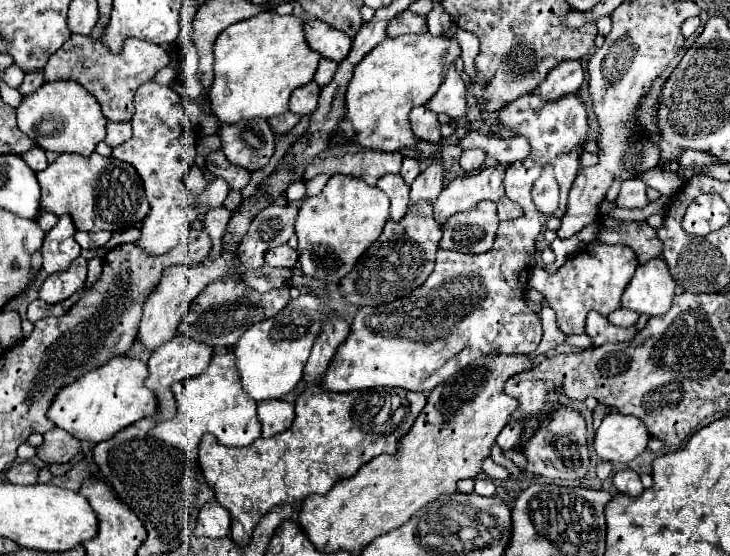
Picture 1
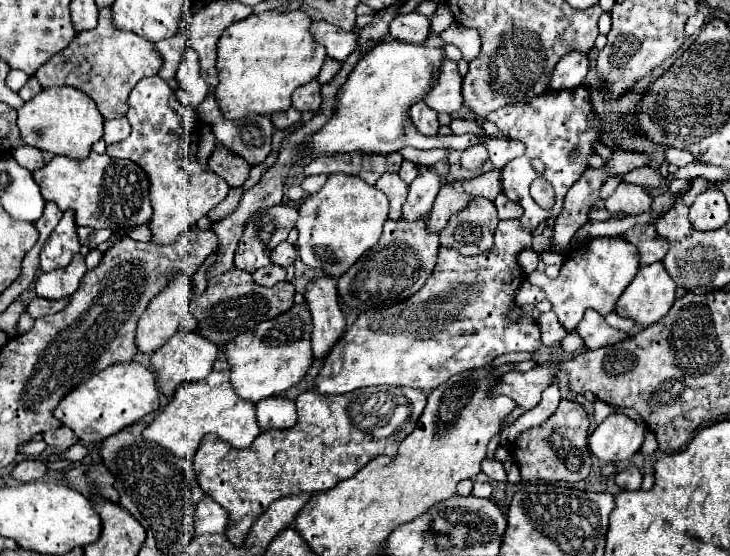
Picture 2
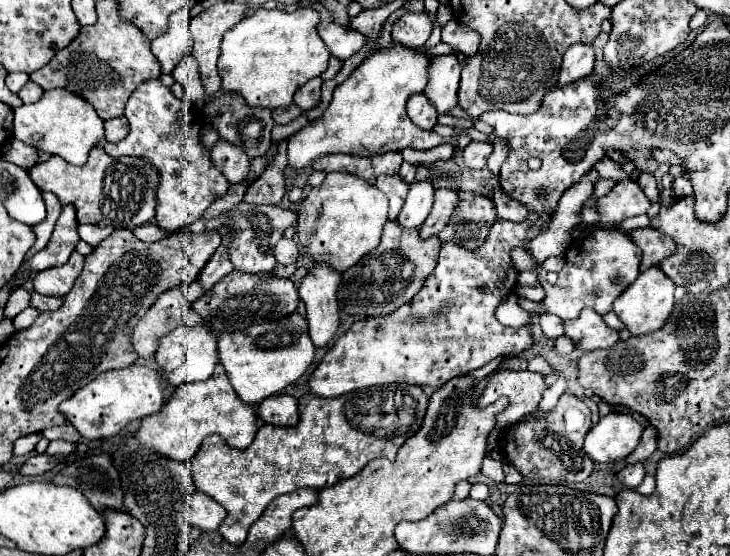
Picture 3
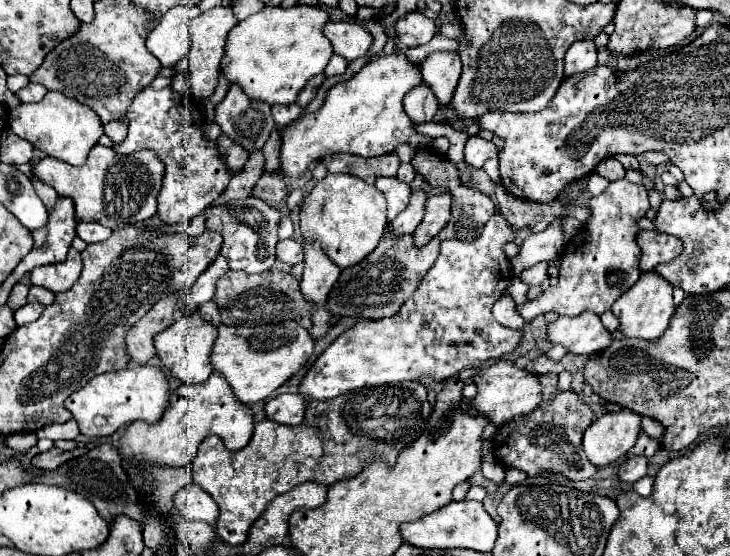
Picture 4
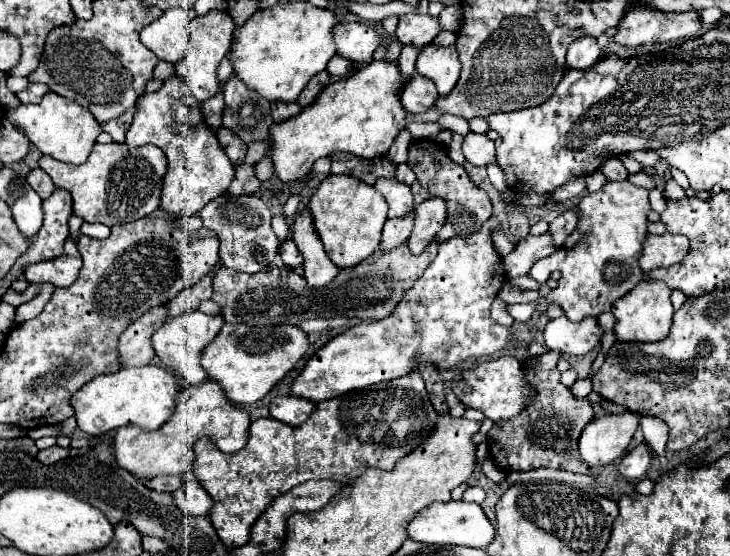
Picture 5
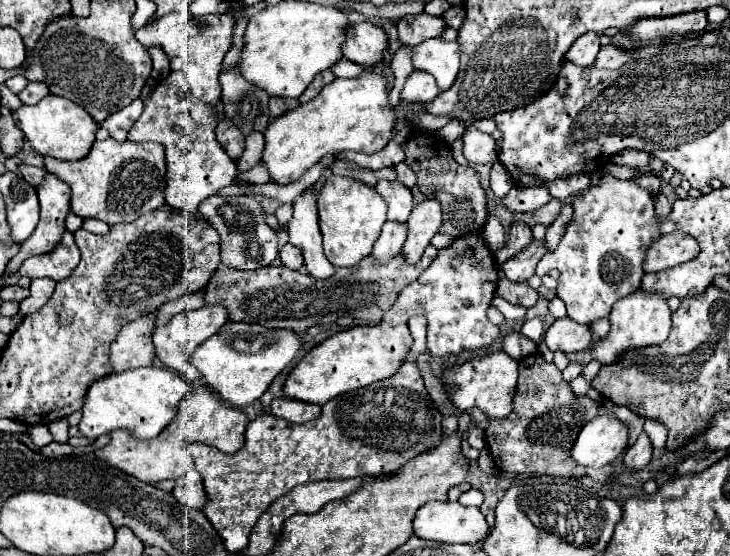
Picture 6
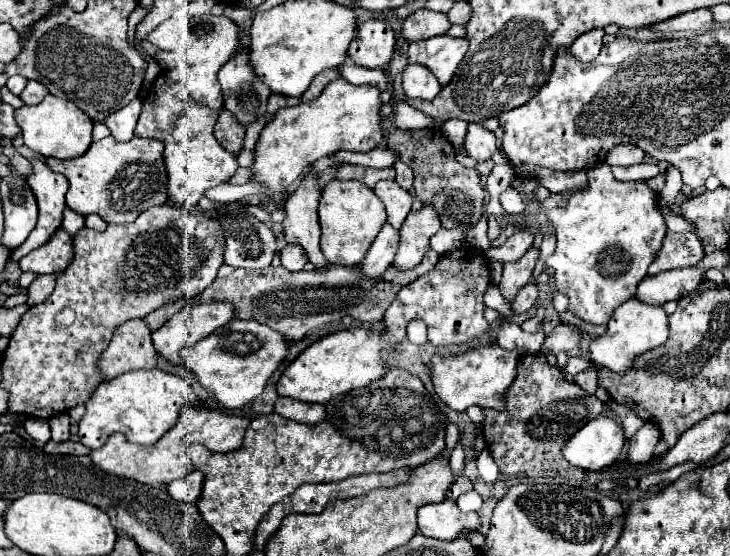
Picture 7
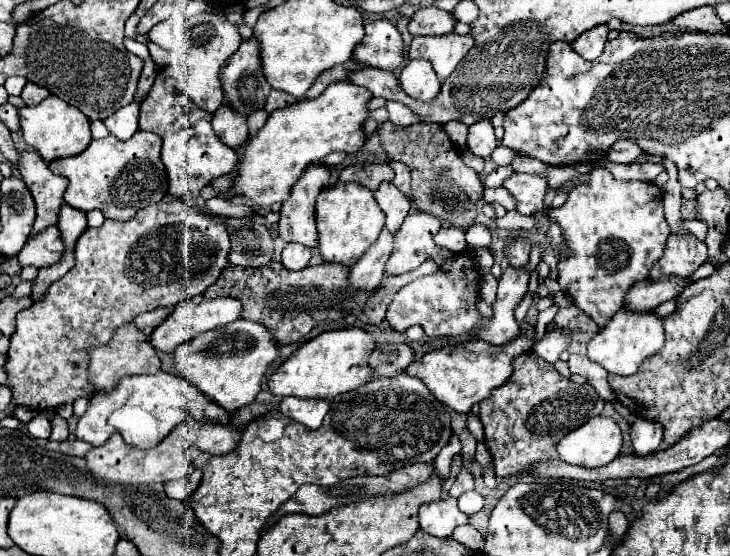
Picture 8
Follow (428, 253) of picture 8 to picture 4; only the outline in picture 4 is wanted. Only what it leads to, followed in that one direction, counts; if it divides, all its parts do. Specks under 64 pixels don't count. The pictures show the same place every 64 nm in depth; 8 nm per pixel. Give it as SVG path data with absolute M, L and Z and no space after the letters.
M436 194L432 198L426 200L424 206L424 218L418 224L414 236L414 244L418 248L422 248L424 244L428 244L448 222L450 218L450 196L448 194Z

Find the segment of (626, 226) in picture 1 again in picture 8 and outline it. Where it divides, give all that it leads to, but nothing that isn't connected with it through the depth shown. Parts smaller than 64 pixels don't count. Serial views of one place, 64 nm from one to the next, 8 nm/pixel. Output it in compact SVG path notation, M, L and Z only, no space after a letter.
M670 234L664 256L656 262L658 276L678 276L690 278L704 262L708 262L708 248L696 236L676 236Z

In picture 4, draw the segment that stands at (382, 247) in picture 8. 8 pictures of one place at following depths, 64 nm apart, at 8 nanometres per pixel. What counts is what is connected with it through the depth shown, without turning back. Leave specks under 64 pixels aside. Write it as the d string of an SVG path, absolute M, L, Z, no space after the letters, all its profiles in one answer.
M412 192L412 200L404 212L400 212L392 222L388 222L388 234L392 236L406 236L416 230L424 216L424 202L426 196L424 192Z

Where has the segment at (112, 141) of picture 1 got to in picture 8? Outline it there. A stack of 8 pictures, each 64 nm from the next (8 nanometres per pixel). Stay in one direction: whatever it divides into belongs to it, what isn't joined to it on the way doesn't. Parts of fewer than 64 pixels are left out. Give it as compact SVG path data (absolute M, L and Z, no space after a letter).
M138 102L122 106L120 110L116 110L112 116L104 120L104 126L118 140L128 140L138 130L138 110L140 110Z

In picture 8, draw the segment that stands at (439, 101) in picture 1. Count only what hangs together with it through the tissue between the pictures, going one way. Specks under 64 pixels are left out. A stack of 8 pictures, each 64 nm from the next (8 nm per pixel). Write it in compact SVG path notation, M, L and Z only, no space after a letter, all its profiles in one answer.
M460 34L412 36L408 56L430 60L434 72L438 74L438 80L444 82L472 46L474 46L472 36L460 36Z

